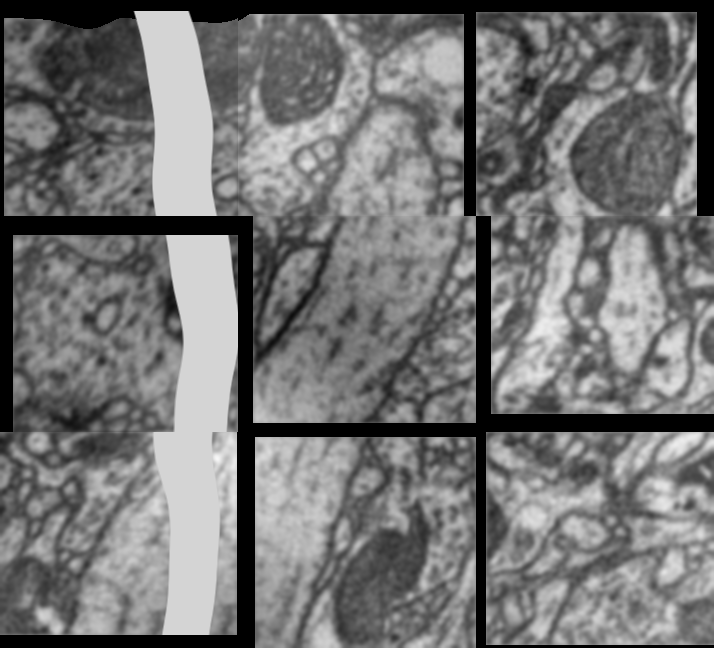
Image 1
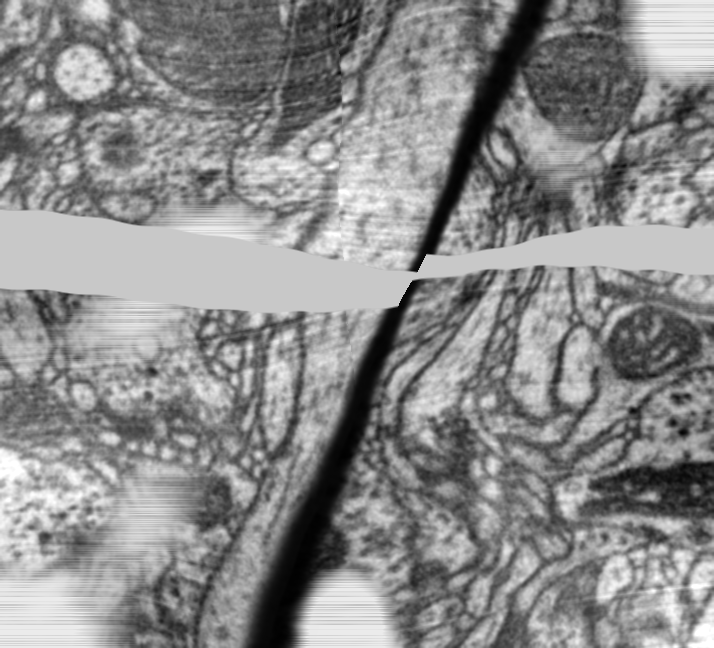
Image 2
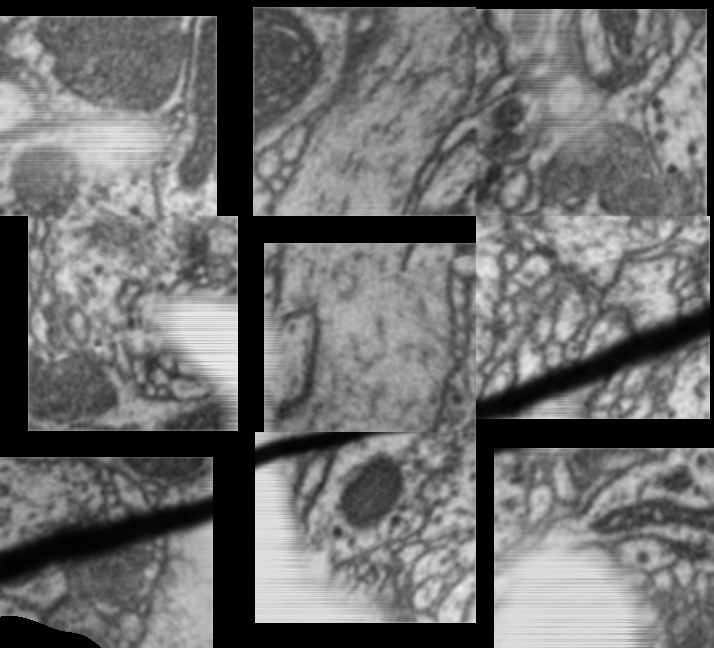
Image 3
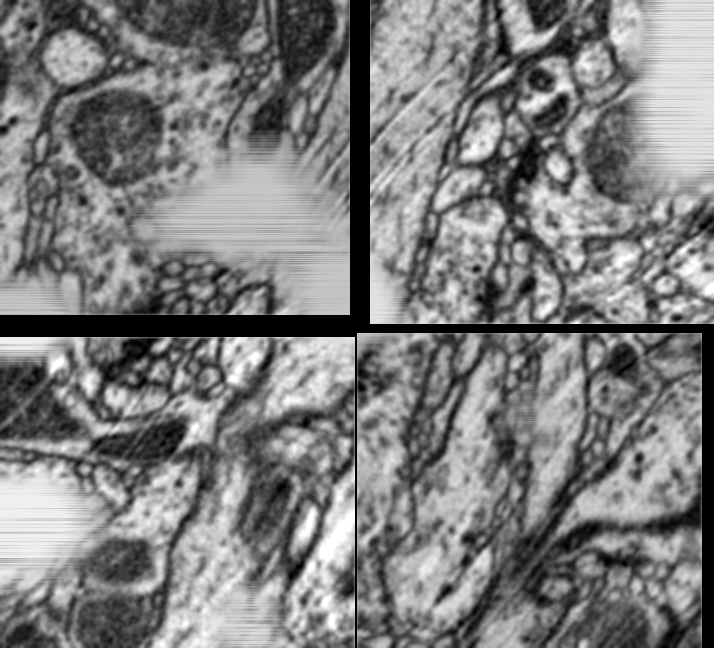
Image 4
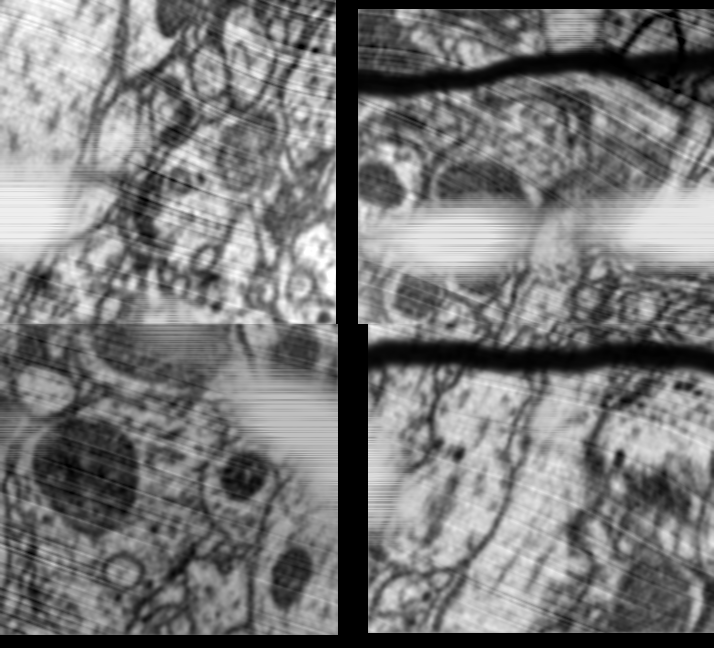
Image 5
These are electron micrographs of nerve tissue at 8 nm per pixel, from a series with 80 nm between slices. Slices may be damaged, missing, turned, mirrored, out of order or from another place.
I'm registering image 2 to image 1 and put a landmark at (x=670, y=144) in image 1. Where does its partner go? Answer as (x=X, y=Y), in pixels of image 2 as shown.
(x=632, y=82)

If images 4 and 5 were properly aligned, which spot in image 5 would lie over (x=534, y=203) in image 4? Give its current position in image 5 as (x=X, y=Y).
(x=153, y=225)

